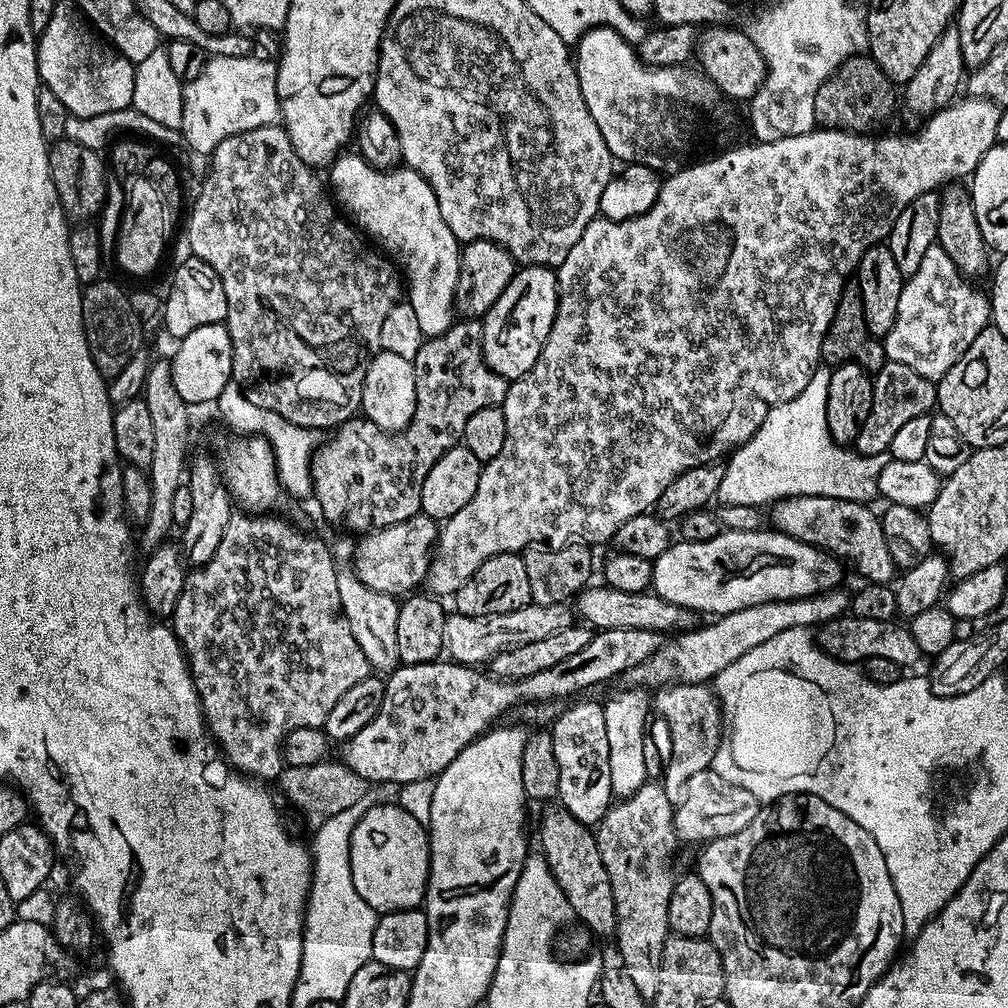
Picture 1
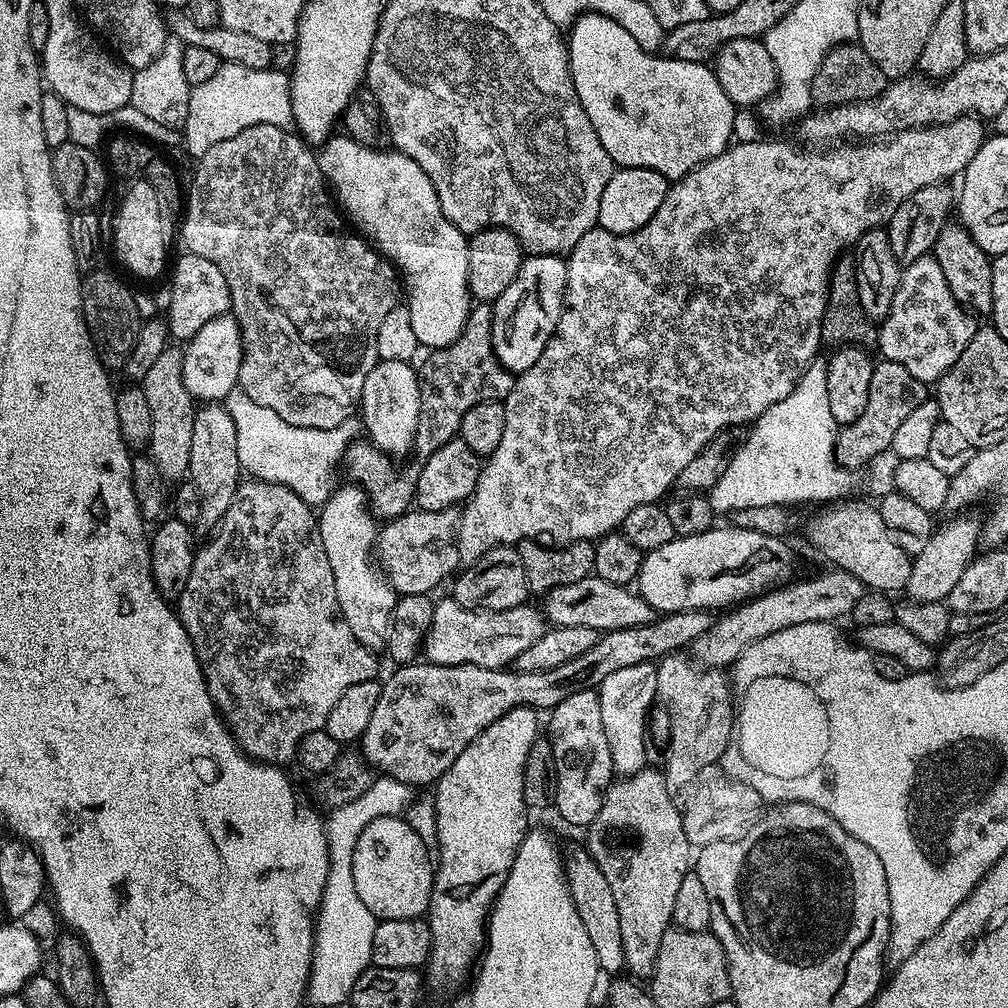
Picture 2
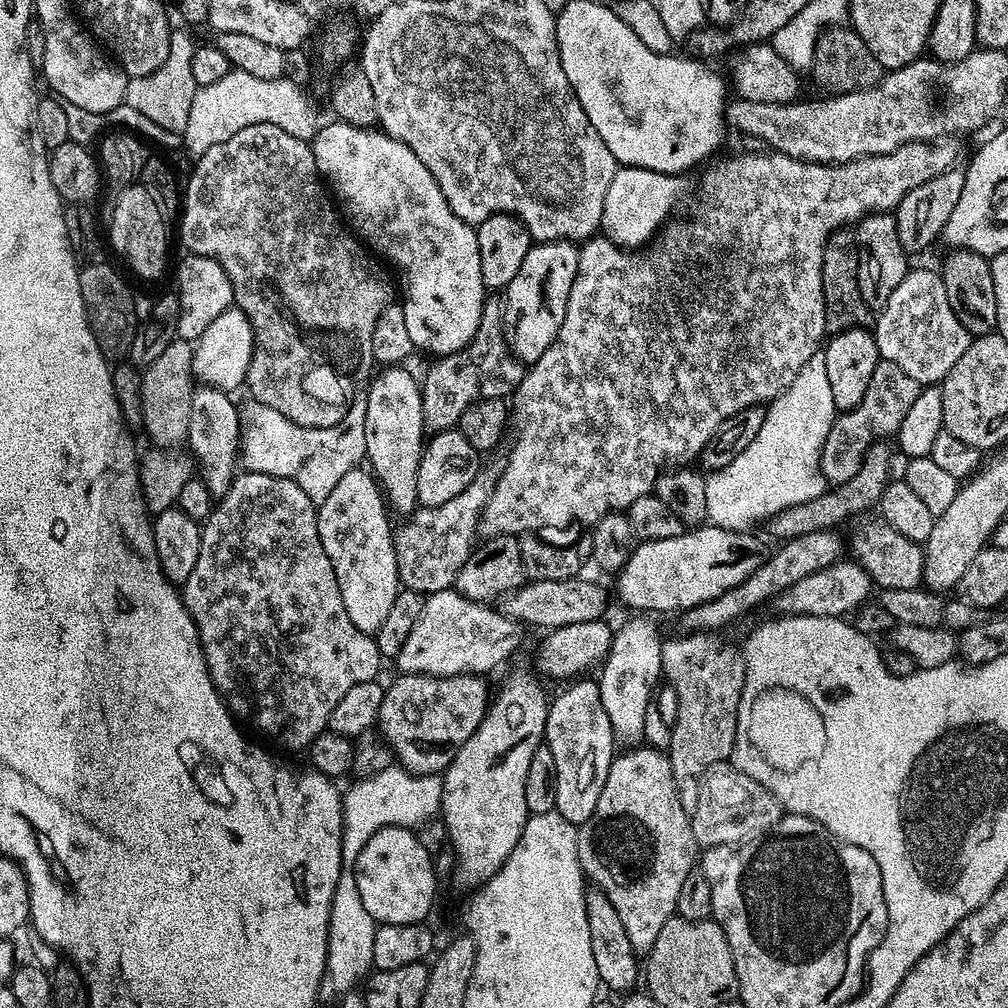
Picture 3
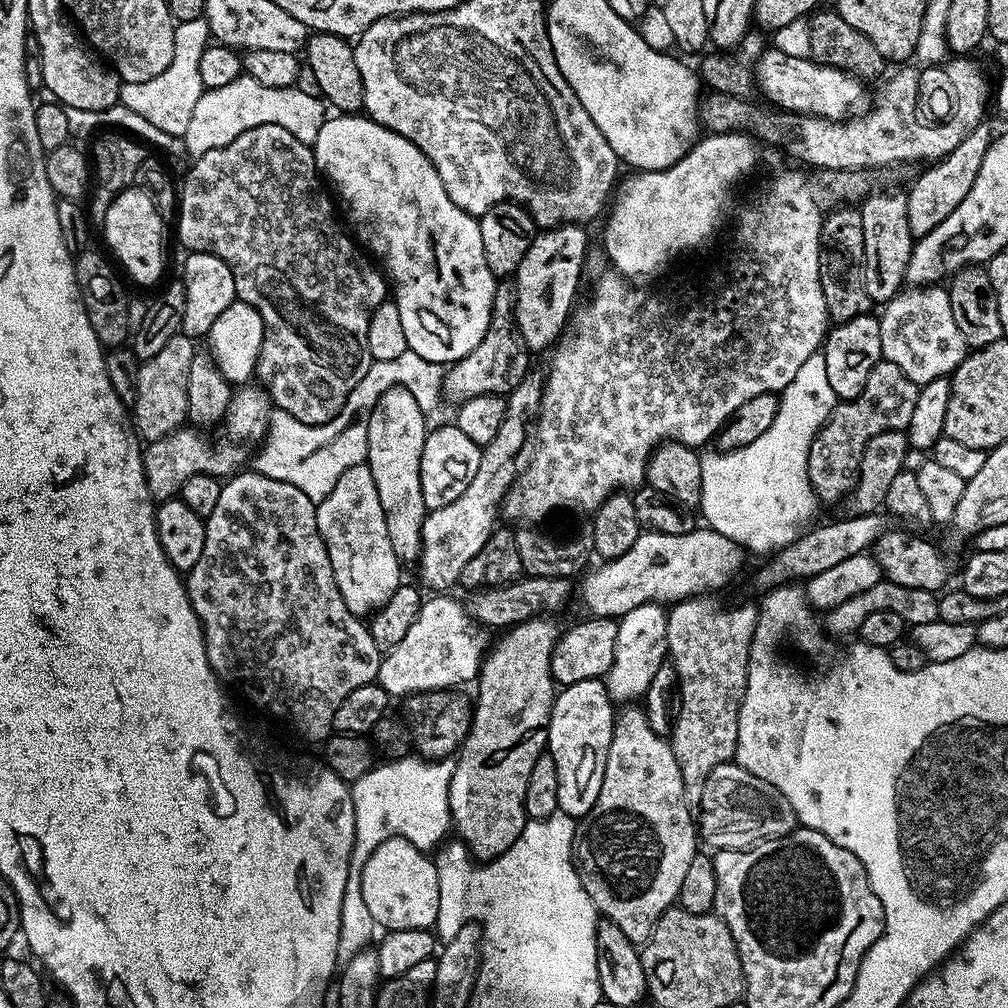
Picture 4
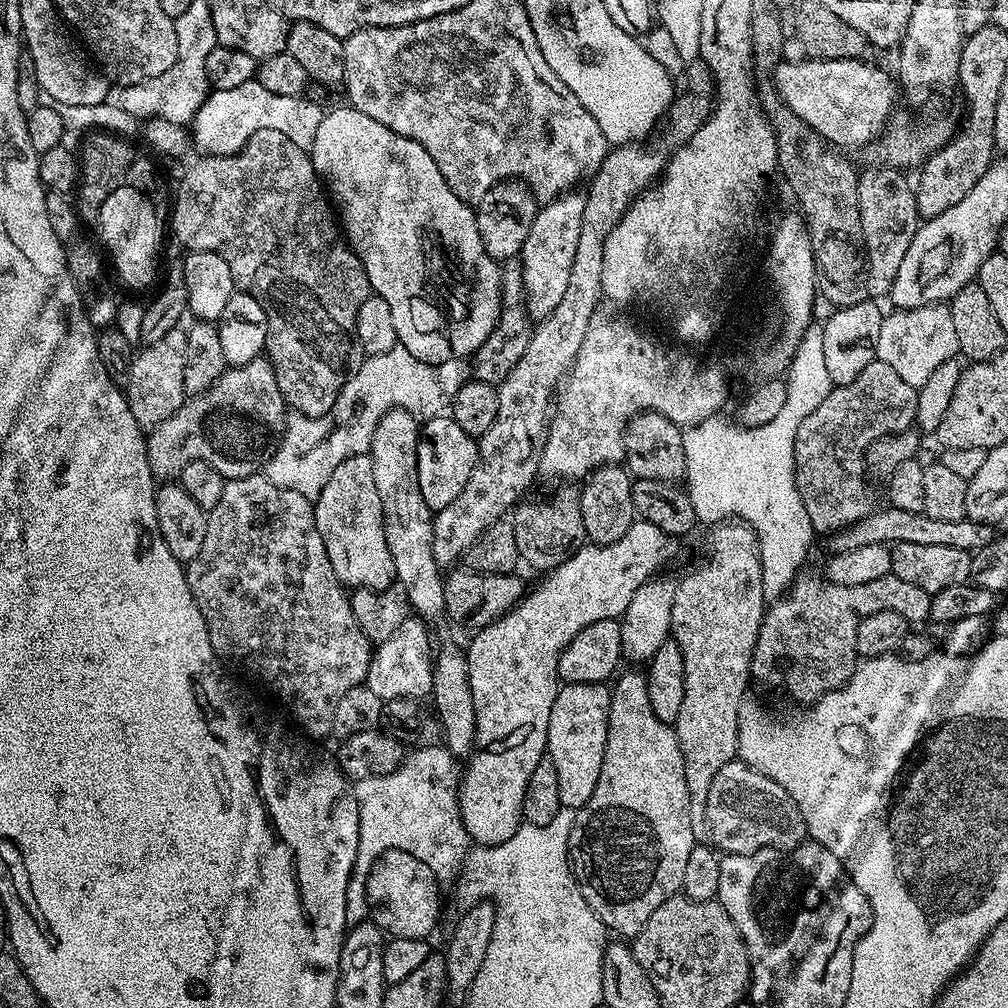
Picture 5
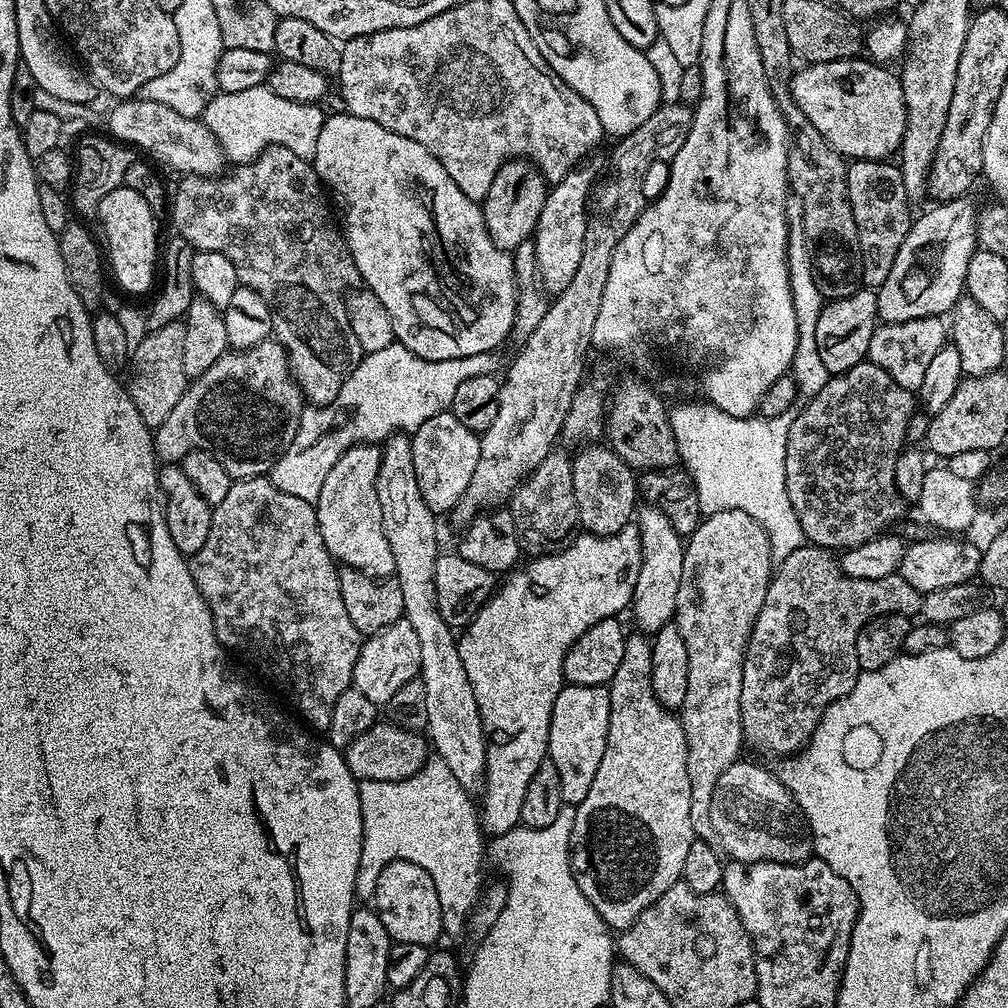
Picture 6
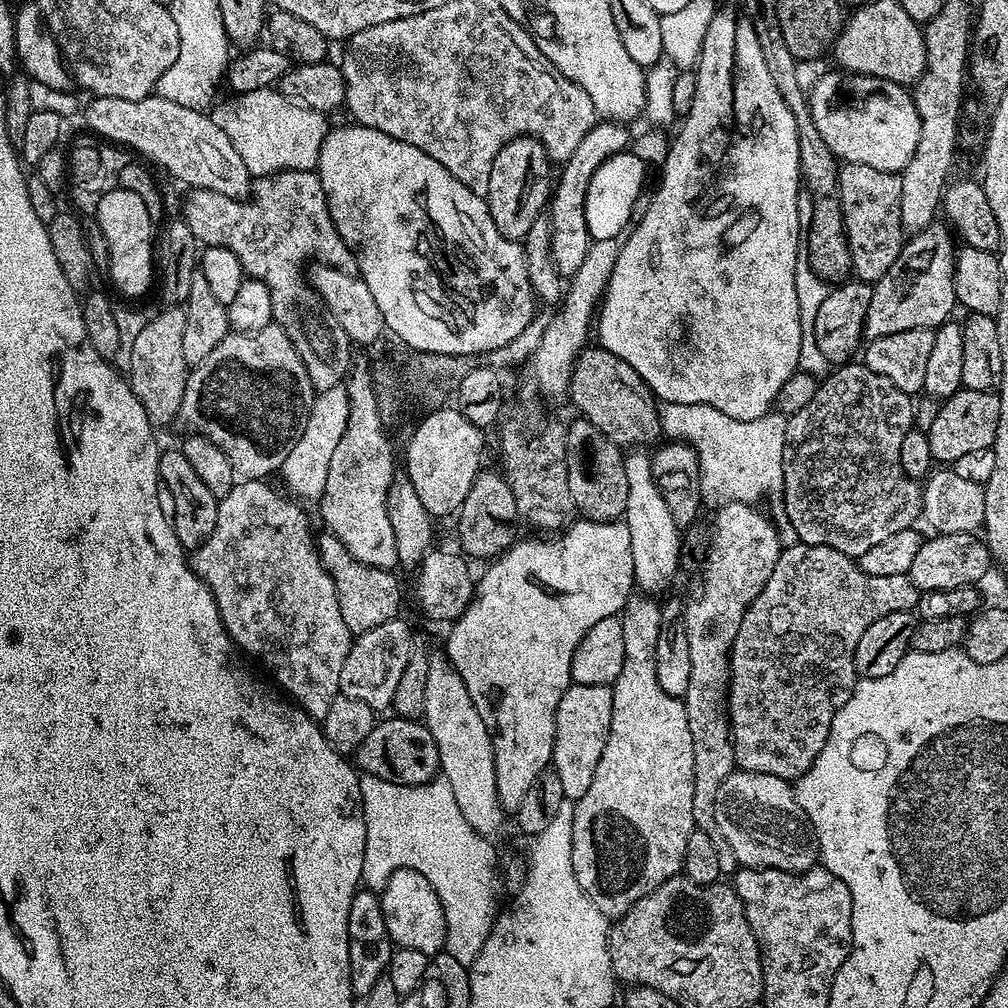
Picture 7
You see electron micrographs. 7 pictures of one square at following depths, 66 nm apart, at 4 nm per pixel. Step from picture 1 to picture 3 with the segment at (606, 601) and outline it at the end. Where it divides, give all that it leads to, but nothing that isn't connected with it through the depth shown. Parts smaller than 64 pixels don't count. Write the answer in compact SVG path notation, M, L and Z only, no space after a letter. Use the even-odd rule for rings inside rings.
M584 579L525 582L517 592L511 592L499 601L499 611L505 612L509 618L518 620L525 626L533 624L536 628L544 628L543 630L570 626L570 622L603 620L606 616L604 611L608 608L608 596L602 585Z

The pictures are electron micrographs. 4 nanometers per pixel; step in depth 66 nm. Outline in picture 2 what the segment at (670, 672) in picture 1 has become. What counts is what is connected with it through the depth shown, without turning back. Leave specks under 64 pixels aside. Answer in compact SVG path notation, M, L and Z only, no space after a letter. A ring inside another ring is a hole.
M827 571L809 580L793 579L783 586L773 586L767 592L725 611L713 621L710 630L706 630L702 638L691 644L691 655L709 668L724 670L735 665L736 659L750 646L754 646L754 642L766 638L766 634L778 634L778 630L786 630L786 626L802 626L802 622L831 624L840 622L843 616L844 619L851 617L854 606L858 606L858 598L862 598L866 591L864 584L849 572Z

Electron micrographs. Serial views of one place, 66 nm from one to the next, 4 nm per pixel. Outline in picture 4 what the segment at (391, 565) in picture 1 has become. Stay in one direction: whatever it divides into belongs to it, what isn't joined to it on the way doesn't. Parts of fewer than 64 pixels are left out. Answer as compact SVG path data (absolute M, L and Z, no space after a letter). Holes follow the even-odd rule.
M529 371L527 376L514 386L506 399L506 418L502 418L502 426L498 426L498 434L489 444L483 445L480 450L478 471L470 486L462 490L462 495L454 498L447 506L433 508L427 513L422 522L422 546L420 547L420 576L424 579L423 587L436 594L444 594L452 587L460 584L462 570L466 570L466 562L486 546L492 533L498 527L498 517L502 512L502 505L506 494L511 490L512 483L518 475L516 459L524 448L524 439L529 439L530 425L535 421L540 410L540 399L544 393L544 376Z

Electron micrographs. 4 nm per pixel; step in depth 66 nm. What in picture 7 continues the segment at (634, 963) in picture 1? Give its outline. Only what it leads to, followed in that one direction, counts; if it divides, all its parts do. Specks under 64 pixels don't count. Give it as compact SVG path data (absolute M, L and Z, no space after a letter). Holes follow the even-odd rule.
M633 594L628 597L624 603L624 610L620 613L619 618L622 622L622 639L626 646L626 658L622 658L622 674L618 674L618 678L610 685L612 690L612 717L610 718L610 734L606 738L606 746L602 749L602 758L598 758L598 766L594 770L594 782L590 782L590 790L586 790L586 794L582 794L580 800L574 804L574 830L572 831L572 876L578 878L578 886L582 886L582 890L590 898L590 902L594 902L594 906L598 906L598 910L602 910L602 914L609 918L619 918L627 914L630 906L634 906L634 902L638 902L642 898L646 898L646 894L650 894L654 890L658 890L658 886L662 886L662 882L669 880L671 876L677 875L684 867L684 855L686 854L686 842L690 842L690 834L694 831L696 823L694 822L694 738L690 738L690 718L686 718L686 706L683 699L679 696L671 696L666 694L666 690L662 690L662 686L658 686L658 674L655 672L656 662L654 662L654 653L658 650L658 630L660 629L660 604L657 603L651 595Z

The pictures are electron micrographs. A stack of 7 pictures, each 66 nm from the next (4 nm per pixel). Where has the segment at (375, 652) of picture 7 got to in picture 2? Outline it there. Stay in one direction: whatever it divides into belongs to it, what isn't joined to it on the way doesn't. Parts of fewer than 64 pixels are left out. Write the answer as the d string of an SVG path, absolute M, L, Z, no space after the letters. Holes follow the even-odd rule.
M445 598L437 599L432 609L430 630L424 639L422 656L429 664L473 664L487 668L507 669L522 654L522 650L530 650L538 638L546 630L546 617L539 607L531 608L531 603L525 602L514 606L510 610L478 610L464 608L457 600Z

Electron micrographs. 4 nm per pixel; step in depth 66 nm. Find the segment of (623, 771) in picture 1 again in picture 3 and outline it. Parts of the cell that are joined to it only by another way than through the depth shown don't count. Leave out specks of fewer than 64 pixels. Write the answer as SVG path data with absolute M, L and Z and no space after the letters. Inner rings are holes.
M647 615L633 616L636 616L633 620L615 629L608 658L598 672L602 706L606 710L606 718L610 718L615 743L624 744L620 746L636 746L643 741L646 706L653 700L662 680L662 635L648 621L651 619Z

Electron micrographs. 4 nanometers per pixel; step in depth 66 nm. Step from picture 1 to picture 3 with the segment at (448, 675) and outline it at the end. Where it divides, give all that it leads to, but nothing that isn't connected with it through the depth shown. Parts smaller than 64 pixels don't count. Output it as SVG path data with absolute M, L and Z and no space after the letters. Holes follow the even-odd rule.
M818 530L814 534L802 534L802 538L783 541L780 548L772 557L765 559L746 582L738 582L726 594L718 594L710 602L702 602L693 608L686 608L679 613L679 631L687 634L689 632L711 632L719 631L718 628L728 628L735 620L743 618L747 612L755 610L759 604L775 601L777 594L784 592L794 582L801 578L807 578L810 574L818 574L818 570L826 570L826 566L837 564L846 552L846 540L840 537L841 533L836 530ZM400 674L397 680L385 687L382 710L378 721L378 731L392 749L392 755L399 767L413 772L416 776L435 776L443 773L456 757L456 751L478 730L482 718L488 712L490 691L483 675L467 676L409 676Z

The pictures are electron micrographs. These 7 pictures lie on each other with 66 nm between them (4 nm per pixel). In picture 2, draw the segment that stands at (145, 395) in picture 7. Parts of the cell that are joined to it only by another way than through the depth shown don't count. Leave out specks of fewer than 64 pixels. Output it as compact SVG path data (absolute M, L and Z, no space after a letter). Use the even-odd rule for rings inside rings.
M166 347L162 354L158 354L158 359L151 364L150 370L146 370L142 381L146 403L150 406L151 419L147 451L154 466L158 466L158 470L168 482L180 482L185 479L190 466L190 437L194 434L197 410L191 394L186 390L186 384L182 382L183 351L175 347Z

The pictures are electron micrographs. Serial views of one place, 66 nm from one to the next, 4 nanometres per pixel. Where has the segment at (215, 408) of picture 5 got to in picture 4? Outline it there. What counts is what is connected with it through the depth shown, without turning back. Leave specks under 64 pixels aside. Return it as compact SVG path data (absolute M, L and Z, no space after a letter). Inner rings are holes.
M249 382L237 387L228 400L228 409L223 418L224 433L216 440L216 448L208 444L203 431L192 426L177 428L166 438L151 441L143 449L144 477L153 501L171 500L179 497L182 482L193 474L210 474L217 478L235 476L253 459L254 450L265 443L269 434L274 405L263 387Z

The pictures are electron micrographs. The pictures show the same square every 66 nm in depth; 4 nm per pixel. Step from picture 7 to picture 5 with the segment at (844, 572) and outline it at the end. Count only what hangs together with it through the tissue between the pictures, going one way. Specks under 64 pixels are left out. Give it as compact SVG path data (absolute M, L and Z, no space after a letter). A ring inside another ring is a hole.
M807 570L801 571L787 591L773 603L777 604L765 611L752 655L752 676L772 688L781 688L790 699L797 700L803 706L815 704L826 694L843 688L851 681L854 641L858 622L862 622L862 618L870 618L870 614L878 614L878 610L894 610L894 614L902 614L902 618L920 626L931 614L933 593L921 590L919 586L913 586L903 578L891 575L877 578L874 582L862 582L862 586L838 586L823 575L820 576Z

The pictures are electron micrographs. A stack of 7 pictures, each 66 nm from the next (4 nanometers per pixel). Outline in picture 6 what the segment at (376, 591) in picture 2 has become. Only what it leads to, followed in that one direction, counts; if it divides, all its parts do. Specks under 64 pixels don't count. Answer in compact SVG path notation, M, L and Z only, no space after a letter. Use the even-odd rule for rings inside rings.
M360 443L348 448L338 462L330 469L326 482L322 485L314 507L318 526L322 530L322 542L332 559L341 565L364 572L367 576L388 578L395 573L394 554L390 542L386 542L386 530L382 522L382 506L378 502L378 472L380 470L381 449L375 443Z

